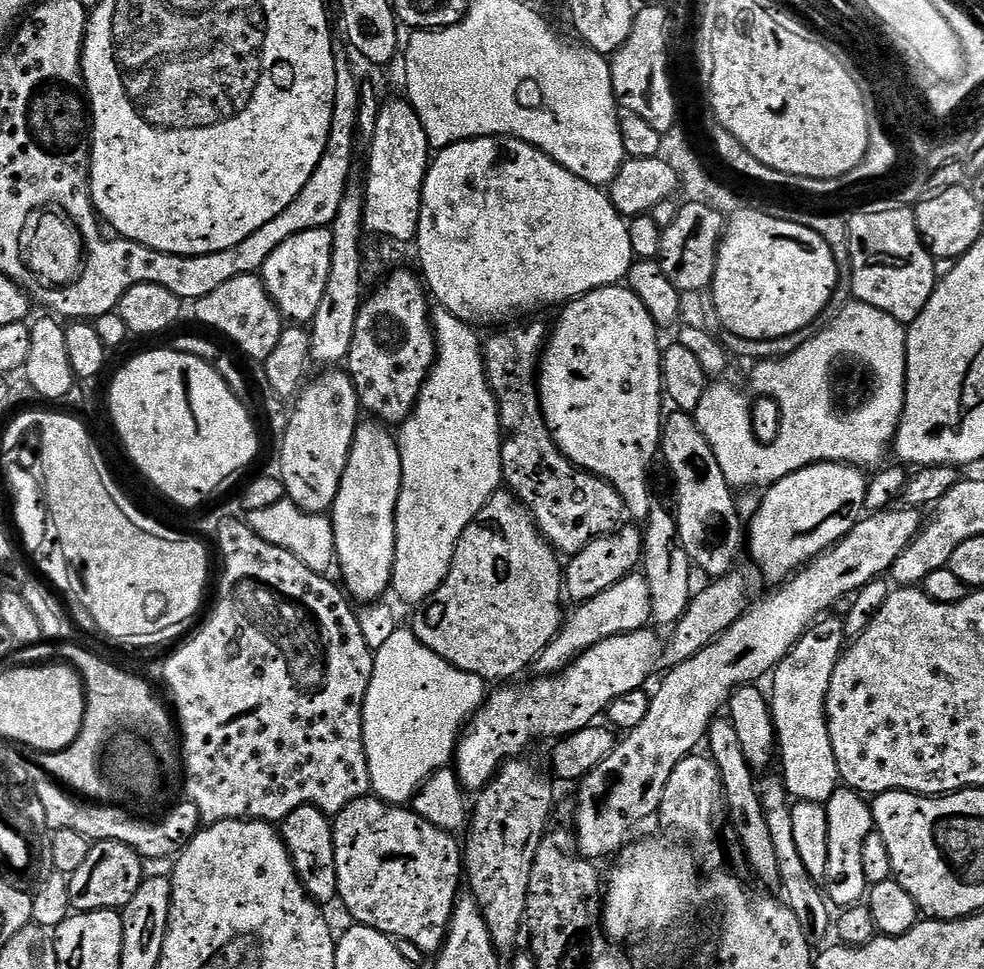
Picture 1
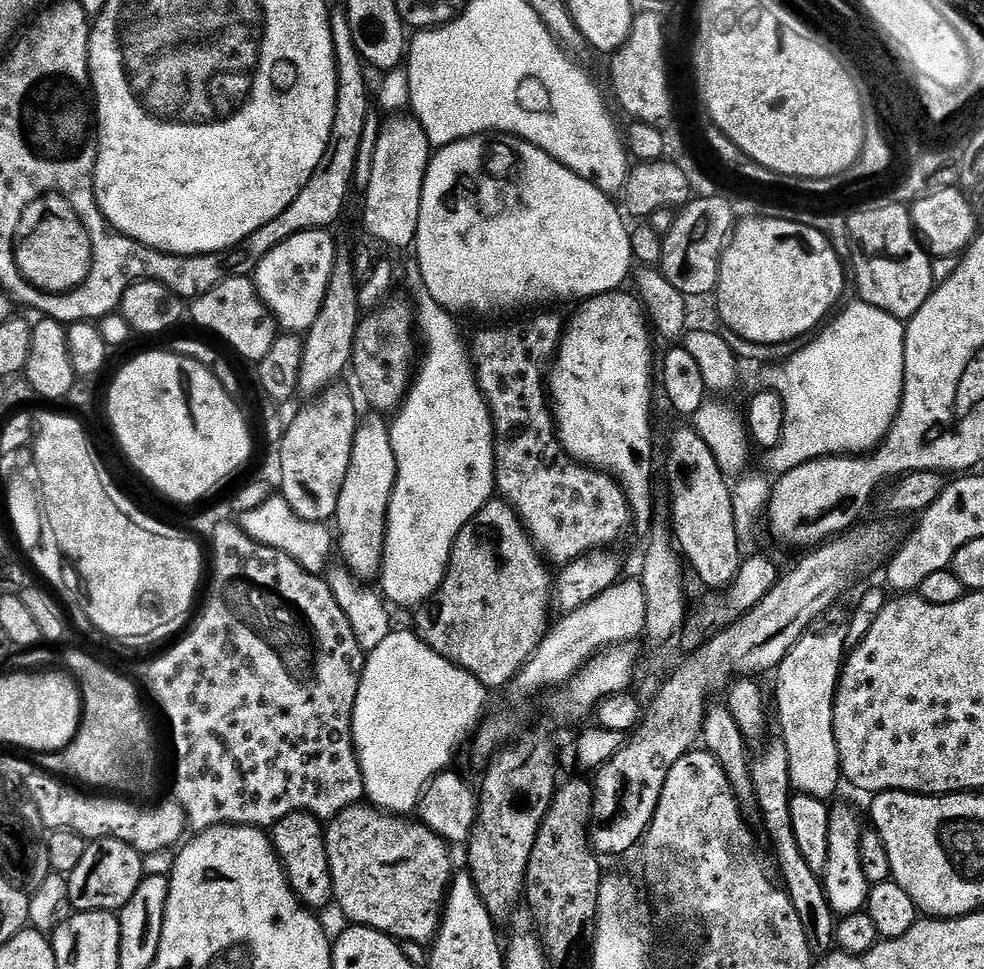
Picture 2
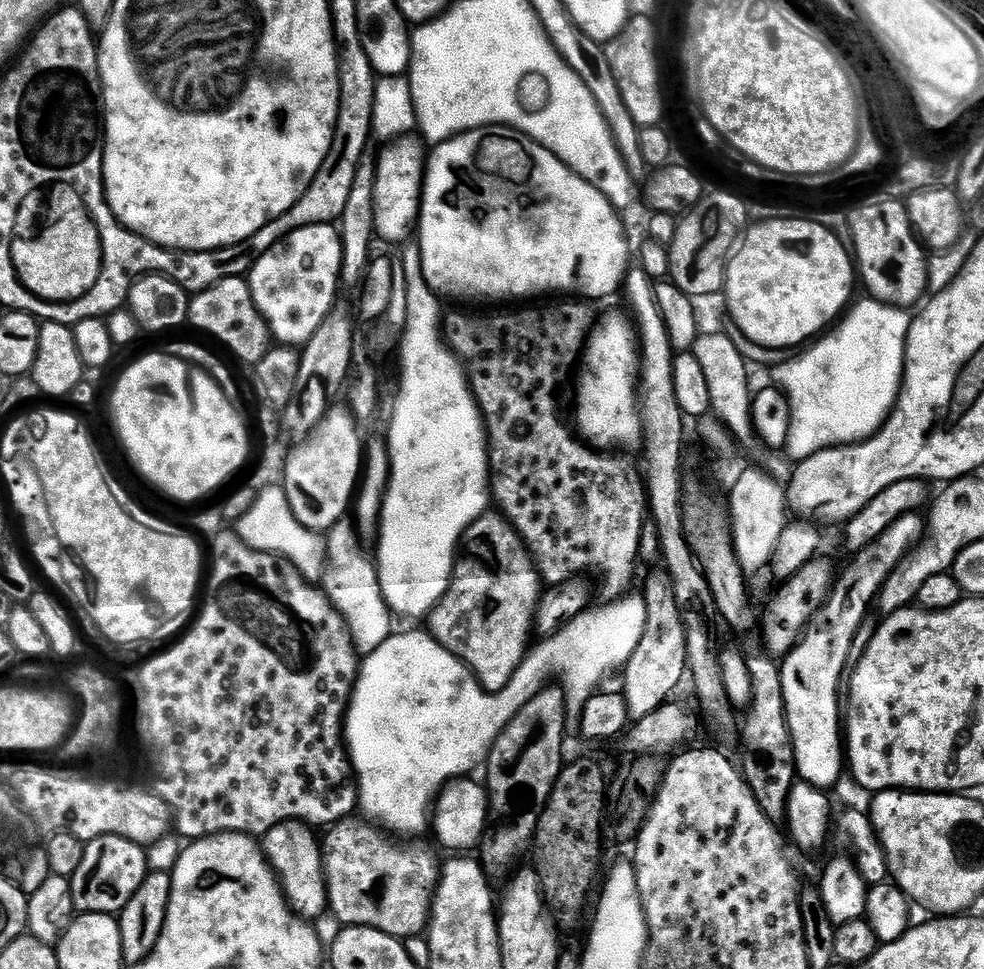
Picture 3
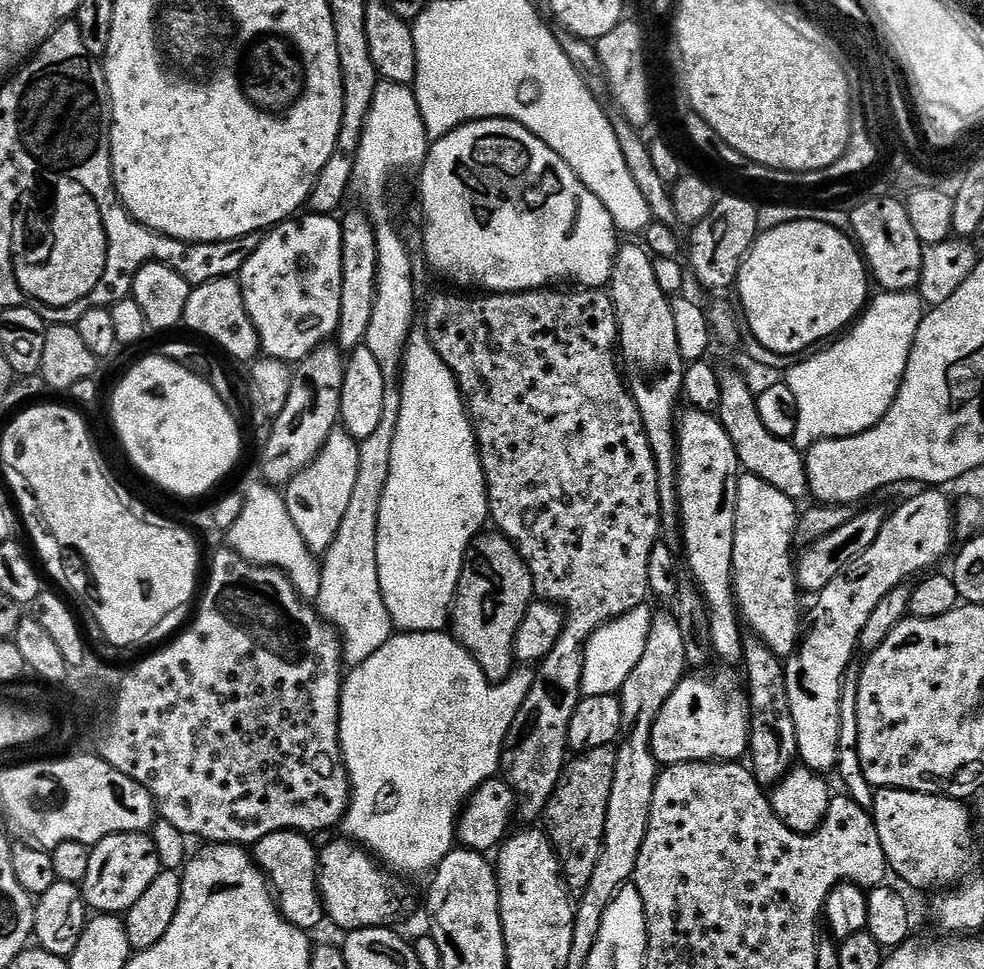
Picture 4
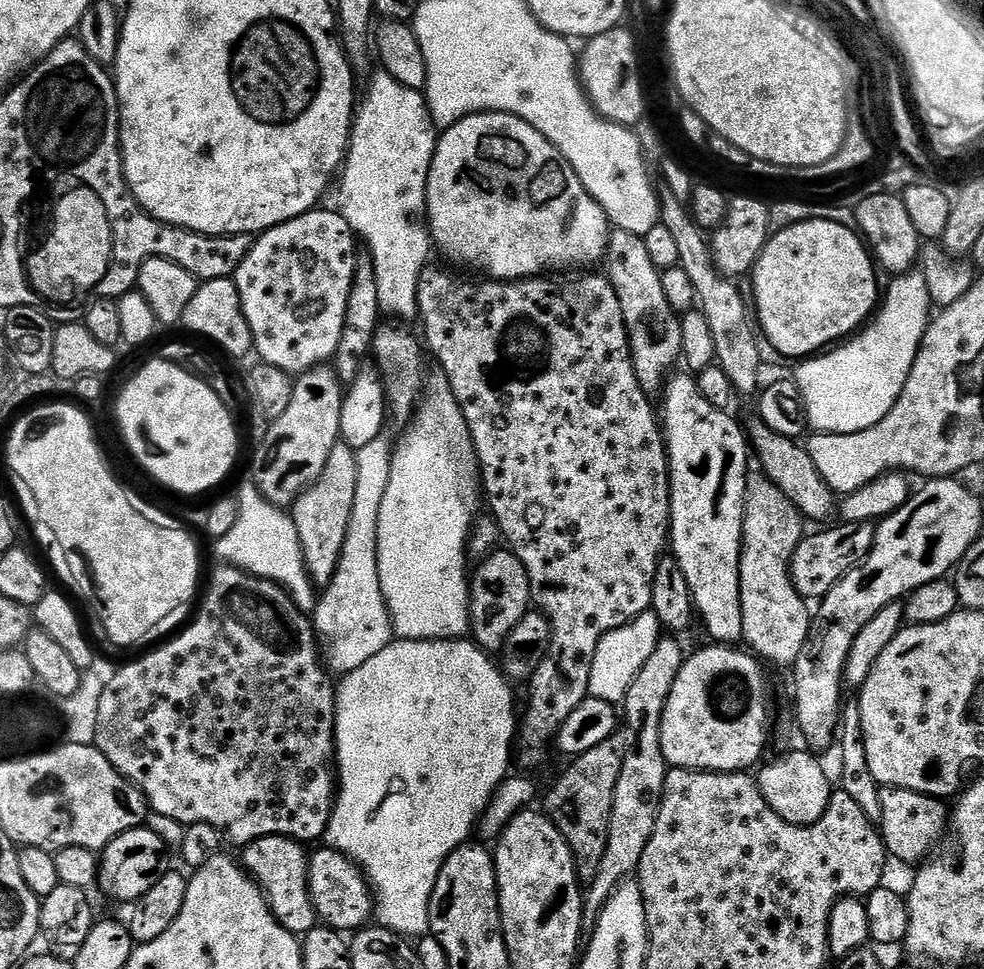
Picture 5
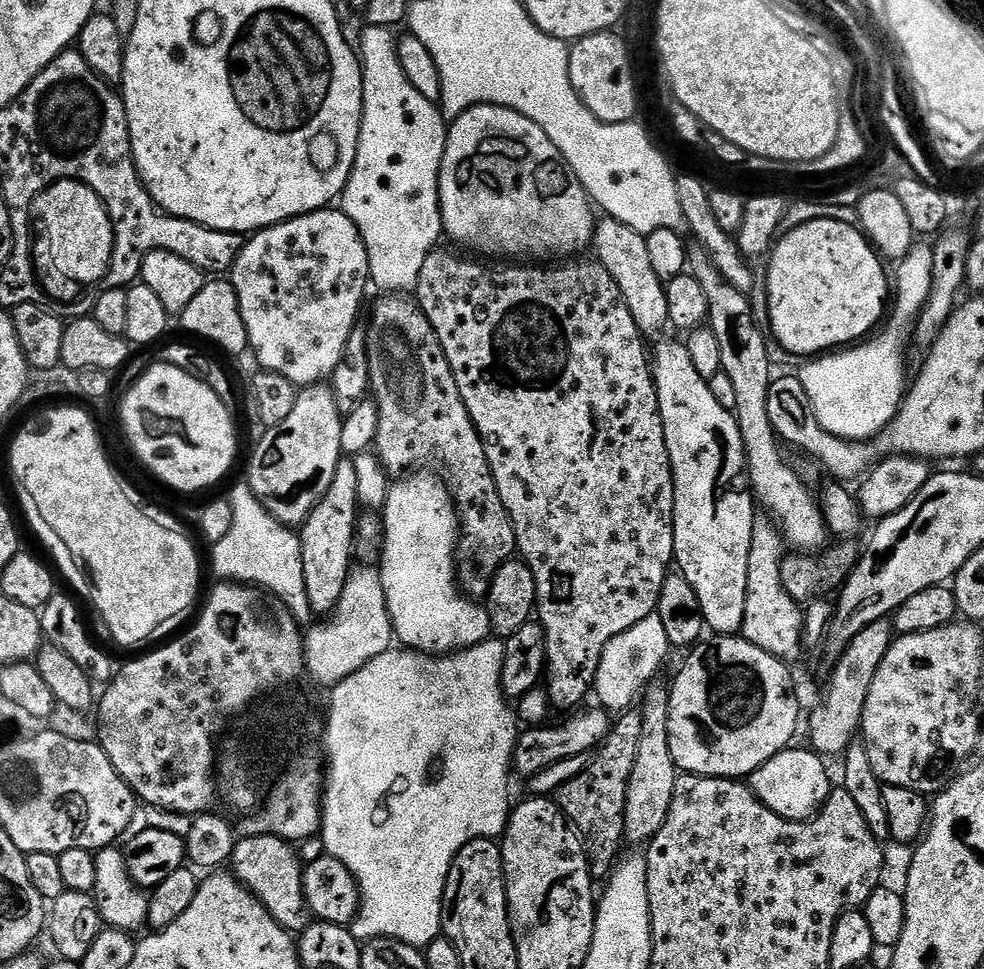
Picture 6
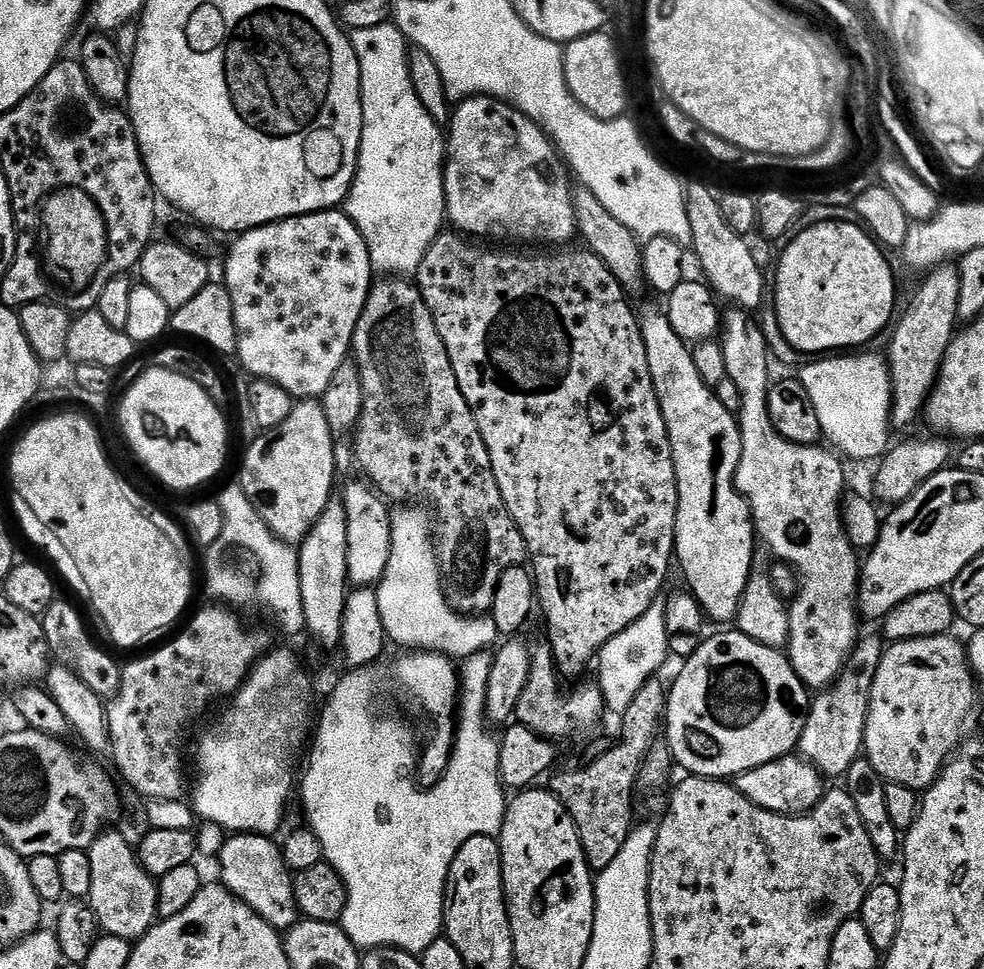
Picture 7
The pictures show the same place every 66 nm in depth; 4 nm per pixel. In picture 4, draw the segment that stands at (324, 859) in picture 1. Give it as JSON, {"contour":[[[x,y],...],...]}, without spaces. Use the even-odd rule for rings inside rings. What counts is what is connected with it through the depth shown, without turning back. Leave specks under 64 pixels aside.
{"contour":[[[275,832],[266,834],[254,846],[254,859],[260,865],[279,907],[280,913],[295,928],[313,930],[325,923],[324,899],[320,896],[318,875],[318,848],[311,844],[303,832]]]}

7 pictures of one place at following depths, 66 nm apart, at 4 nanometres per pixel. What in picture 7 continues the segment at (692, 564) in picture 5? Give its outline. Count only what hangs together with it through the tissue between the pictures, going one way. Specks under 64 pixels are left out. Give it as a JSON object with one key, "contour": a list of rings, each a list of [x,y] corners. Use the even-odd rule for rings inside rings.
{"contour":[[[648,304],[644,309],[639,309],[638,323],[640,333],[646,346],[646,362],[650,366],[650,378],[654,382],[654,394],[660,403],[662,418],[666,422],[668,431],[668,441],[672,451],[672,461],[674,462],[674,474],[676,475],[676,547],[674,549],[674,560],[684,571],[684,580],[688,583],[687,591],[700,604],[700,609],[709,621],[717,620],[717,625],[728,626],[737,619],[739,614],[740,600],[743,598],[743,592],[747,588],[747,582],[754,573],[752,566],[752,554],[758,549],[758,537],[756,535],[756,525],[752,522],[752,511],[748,508],[748,502],[736,490],[736,471],[740,461],[740,425],[733,412],[719,401],[715,391],[706,383],[702,382],[702,374],[698,374],[698,366],[694,366],[692,357],[692,348],[678,334],[674,334],[674,326],[670,326],[667,311],[663,307],[655,308]]]}

